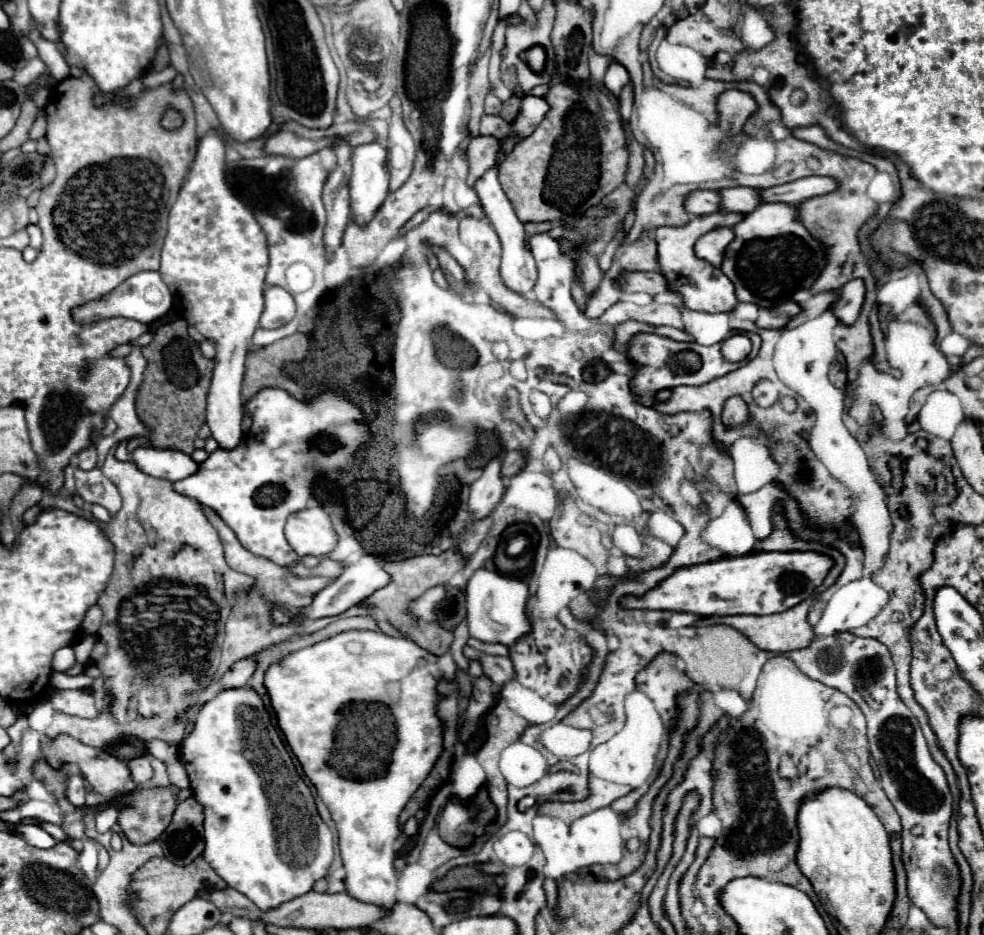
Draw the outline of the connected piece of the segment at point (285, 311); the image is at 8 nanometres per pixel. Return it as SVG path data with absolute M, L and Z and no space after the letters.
M267 287L263 293L265 309L261 315L263 329L277 329L287 325L295 317L295 301L291 293L281 287Z

